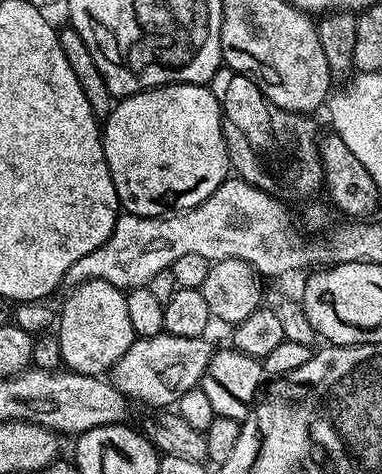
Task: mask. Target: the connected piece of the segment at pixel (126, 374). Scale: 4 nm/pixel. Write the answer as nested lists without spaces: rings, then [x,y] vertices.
[[[164,332],[150,338],[137,338],[131,344],[131,348],[127,348],[127,352],[123,352],[123,356],[113,366],[111,371],[113,387],[134,403],[146,402],[149,406],[172,407],[179,400],[179,396],[183,396],[183,392],[198,386],[201,377],[208,371],[211,349],[209,350],[205,341],[204,337],[184,338]]]

